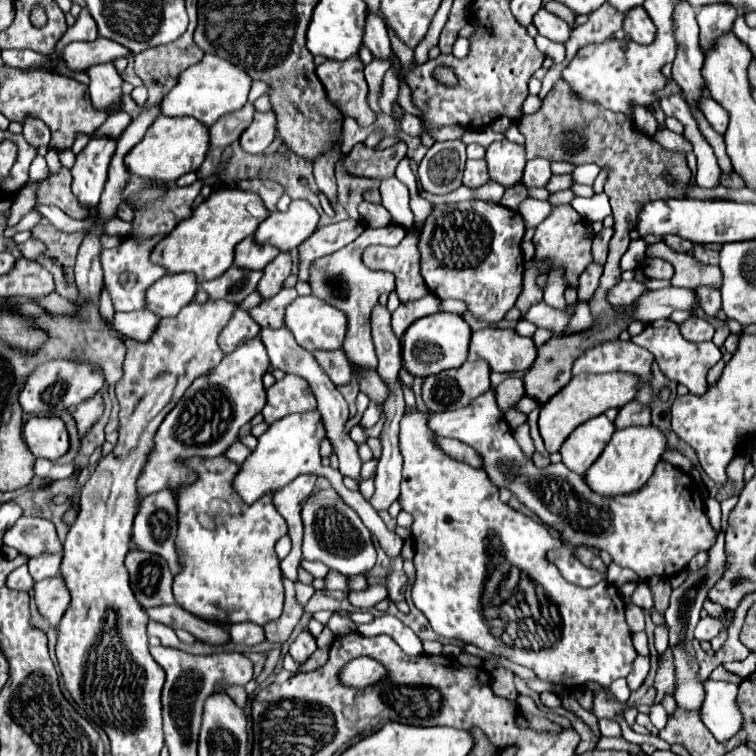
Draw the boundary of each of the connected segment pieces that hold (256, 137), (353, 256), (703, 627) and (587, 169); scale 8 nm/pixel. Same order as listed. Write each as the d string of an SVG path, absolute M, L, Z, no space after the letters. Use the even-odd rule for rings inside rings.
M256 111L250 127L240 135L240 145L248 153L262 153L276 137L276 115L274 111Z
M396 223L378 227L378 229L366 227L356 241L352 241L350 245L346 245L344 249L340 249L336 253L314 259L310 265L308 285L312 289L312 295L346 313L348 331L346 331L346 339L344 339L344 351L354 369L376 369L376 353L374 353L374 343L372 343L372 335L370 335L370 315L378 303L378 297L382 293L390 293L394 289L394 279L396 279L388 271L368 269L362 263L362 251L368 245L398 245L404 235L406 235L406 229Z
M724 609L724 613L720 617L702 617L696 625L694 637L698 641L712 641L714 637L718 637L722 631L728 631L728 627L734 621L734 611L732 609Z
M588 163L588 165L580 165L572 171L572 177L574 177L574 183L580 183L580 185L592 185L596 175L600 173L600 167L594 165L594 163Z

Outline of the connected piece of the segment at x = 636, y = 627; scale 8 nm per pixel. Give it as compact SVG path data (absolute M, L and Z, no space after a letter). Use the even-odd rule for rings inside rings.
M628 605L626 607L626 623L628 623L631 633L643 631L645 629L645 616L640 607Z

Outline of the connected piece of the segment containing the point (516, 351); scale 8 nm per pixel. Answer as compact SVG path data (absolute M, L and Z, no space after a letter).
M478 329L472 333L468 361L486 359L492 371L526 371L536 359L536 345L530 337L520 337L514 329Z

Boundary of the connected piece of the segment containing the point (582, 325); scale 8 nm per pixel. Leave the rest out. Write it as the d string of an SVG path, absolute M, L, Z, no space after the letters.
M580 301L580 303L576 303L576 311L574 311L574 317L572 317L572 323L568 325L568 329L564 333L580 333L580 331L588 329L592 323L594 323L594 317L590 313L588 303Z

